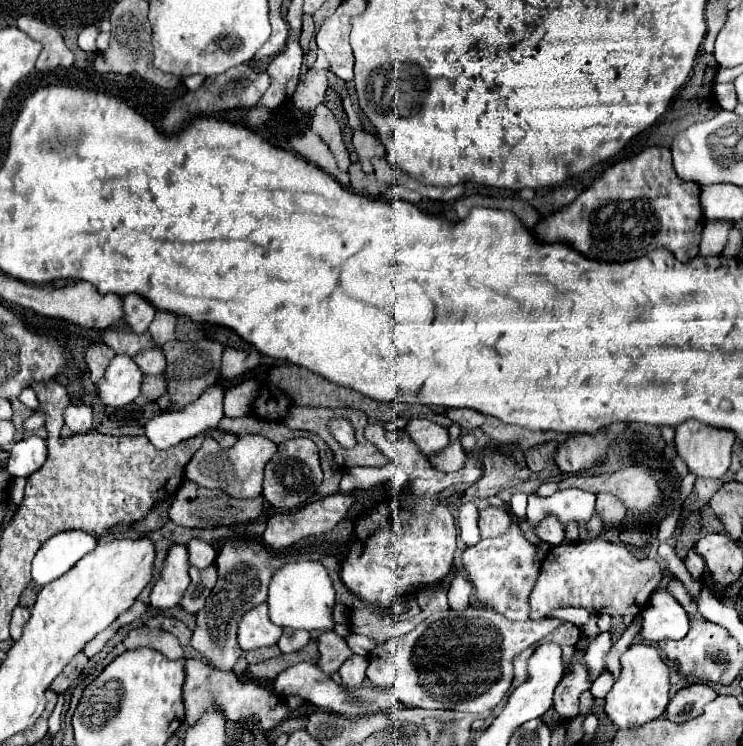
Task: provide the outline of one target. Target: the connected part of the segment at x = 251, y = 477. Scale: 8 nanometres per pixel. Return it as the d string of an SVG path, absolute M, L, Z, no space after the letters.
M242 435L232 447L224 449L214 439L204 439L202 447L192 455L186 465L186 477L202 487L224 489L232 497L258 497L262 493L262 477L264 465L276 453L276 443L262 435Z

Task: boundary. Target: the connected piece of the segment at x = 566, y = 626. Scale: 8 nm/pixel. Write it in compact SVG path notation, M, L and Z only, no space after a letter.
M562 623L542 643L546 643L546 641L558 643L562 647L562 661L564 661L564 665L568 665L576 653L576 643L580 641L580 629L572 623Z

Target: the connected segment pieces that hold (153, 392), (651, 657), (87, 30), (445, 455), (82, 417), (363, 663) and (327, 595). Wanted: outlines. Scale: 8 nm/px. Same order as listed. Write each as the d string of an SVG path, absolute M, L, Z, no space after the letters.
M148 375L142 381L142 391L136 397L136 403L144 405L150 401L156 401L160 395L164 395L164 391L168 391L166 385L168 385L168 379L164 379L164 375Z
M632 643L628 651L622 655L622 673L616 679L612 691L606 695L606 707L604 713L618 729L628 729L636 725L650 723L666 711L668 705L668 665L662 661L658 649L650 643Z
M84 27L84 31L78 35L78 45L80 45L80 49L84 49L84 51L96 51L96 45L94 45L94 41L96 41L96 35L98 35L98 27Z
M460 438L450 443L442 452L429 458L432 466L438 471L454 472L464 466L467 455L460 442Z
M70 405L64 411L64 421L72 433L94 431L94 415L88 405Z
M352 655L348 657L342 667L340 667L340 679L344 687L356 687L364 681L366 677L366 667L368 667L368 659L360 657L360 655Z
M296 561L280 567L272 577L266 603L270 607L270 619L280 627L306 631L336 631L340 637L350 635L348 625L336 623L332 619L332 607L336 605L334 587L328 571L320 561Z

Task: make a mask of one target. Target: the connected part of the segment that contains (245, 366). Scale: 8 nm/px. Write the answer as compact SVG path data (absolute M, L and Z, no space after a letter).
M224 349L222 357L222 377L238 377L244 371L250 371L260 365L260 353L256 349L242 351L242 349Z

